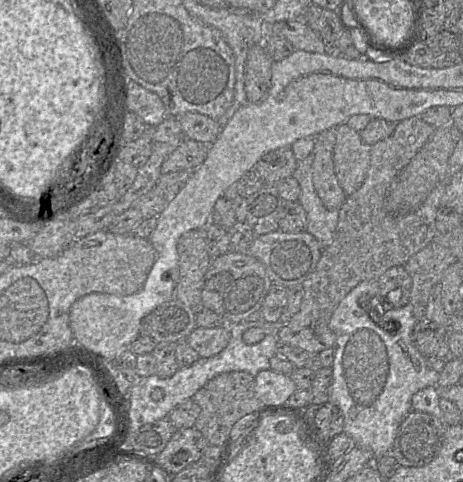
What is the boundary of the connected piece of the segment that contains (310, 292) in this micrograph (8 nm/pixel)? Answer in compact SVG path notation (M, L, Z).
M411 117L396 124L393 133L370 146L370 164L362 185L347 196L338 210L338 223L331 244L322 250L314 271L302 283L303 299L300 310L287 323L280 326L279 343L301 348L309 354L334 347L335 334L329 327L330 318L340 301L359 283L377 281L388 269L404 266L417 252L429 245L437 235L435 227L440 199L445 191L444 183L438 184L426 200L413 212L403 217L393 217L384 208L385 198L399 173L407 166L423 145L431 138L435 128L421 117Z

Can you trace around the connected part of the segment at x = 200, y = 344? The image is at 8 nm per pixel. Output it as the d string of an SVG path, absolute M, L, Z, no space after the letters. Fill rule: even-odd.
M221 325L215 328L196 327L186 340L200 357L211 357L221 352L230 338L230 326Z

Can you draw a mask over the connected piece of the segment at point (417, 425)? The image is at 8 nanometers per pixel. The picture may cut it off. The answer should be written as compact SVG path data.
M411 410L398 429L390 454L400 466L425 466L438 456L447 426L442 418Z

